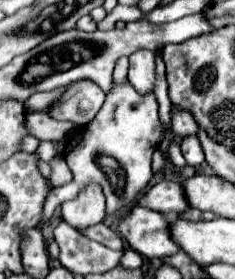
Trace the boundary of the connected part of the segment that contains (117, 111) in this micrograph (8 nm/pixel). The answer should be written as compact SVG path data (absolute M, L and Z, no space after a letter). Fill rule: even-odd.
M112 84L112 90L106 94L106 102L96 118L82 128L76 130L66 140L64 160L72 172L72 182L62 188L54 188L44 204L44 218L38 226L42 226L52 212L66 200L72 200L80 188L90 182L102 186L106 196L108 214L120 214L132 208L152 178L152 154L162 144L166 136L164 124L160 122L158 102L154 94L136 94L132 84ZM112 160L112 162L110 162Z

